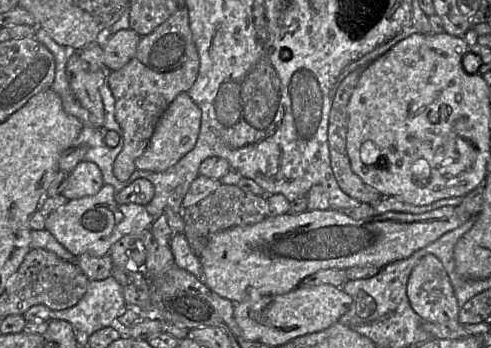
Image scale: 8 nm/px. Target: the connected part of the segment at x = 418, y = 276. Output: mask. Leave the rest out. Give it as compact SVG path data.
M427 254L413 268L407 282L407 297L412 309L424 322L458 325L460 306L455 297L449 276L441 261Z

